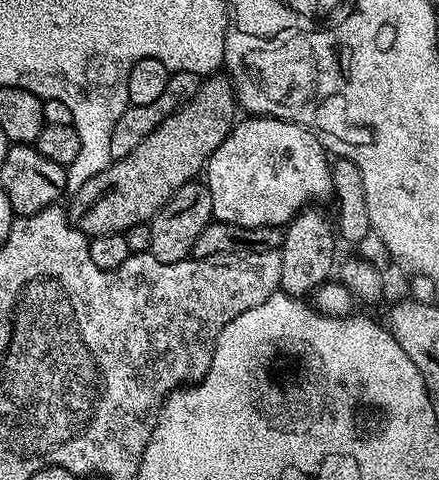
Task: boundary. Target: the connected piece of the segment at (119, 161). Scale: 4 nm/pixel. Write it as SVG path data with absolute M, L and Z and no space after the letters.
M211 76L200 85L197 96L191 102L185 103L179 110L174 110L129 156L116 158L111 165L106 166L93 180L85 180L81 188L77 188L70 195L71 203L66 203L67 218L71 225L77 227L88 239L110 234L126 234L133 226L150 223L154 214L187 182L194 182L204 173L207 161L213 152L229 136L229 132L237 125L237 103L235 101L235 87L231 79L226 76Z

